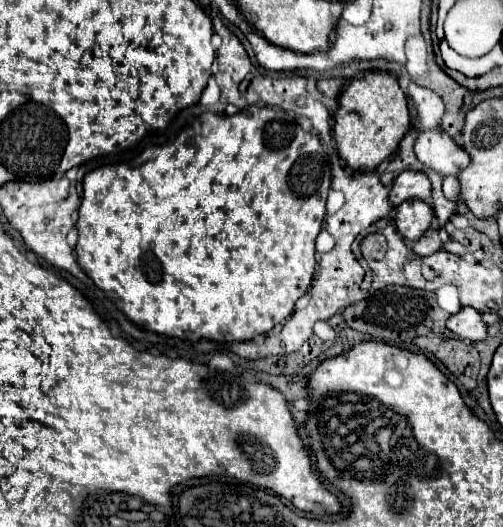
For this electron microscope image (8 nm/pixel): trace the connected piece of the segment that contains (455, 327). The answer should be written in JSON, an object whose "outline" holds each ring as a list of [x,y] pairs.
{"outline":[[[465,306],[465,308],[461,308],[461,312],[453,314],[447,320],[447,328],[451,332],[455,332],[459,338],[473,340],[473,342],[487,338],[487,324],[483,322],[481,312],[477,312],[471,306]]]}

